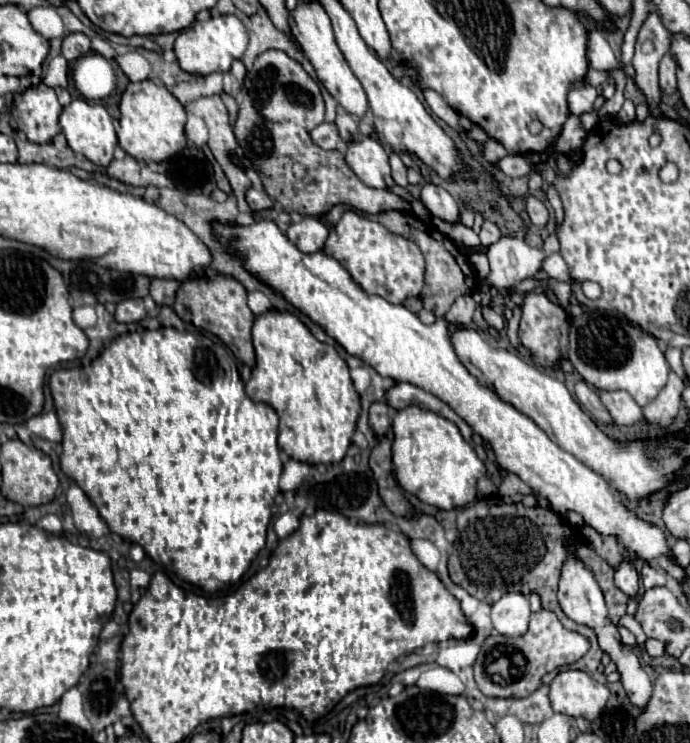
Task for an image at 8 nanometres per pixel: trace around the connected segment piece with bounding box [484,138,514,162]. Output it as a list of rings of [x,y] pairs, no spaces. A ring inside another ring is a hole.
[[[488,138],[488,140],[484,142],[484,156],[486,156],[490,162],[492,162],[492,152],[498,152],[498,158],[502,158],[502,156],[514,156],[514,152],[506,150],[498,140]]]

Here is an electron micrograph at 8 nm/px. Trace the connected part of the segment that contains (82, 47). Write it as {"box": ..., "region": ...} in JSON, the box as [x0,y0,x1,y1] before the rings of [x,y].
{"box":[62,34,90,60],"region":[[[68,34],[62,42],[62,56],[66,60],[76,60],[90,52],[90,38],[86,34]]]}

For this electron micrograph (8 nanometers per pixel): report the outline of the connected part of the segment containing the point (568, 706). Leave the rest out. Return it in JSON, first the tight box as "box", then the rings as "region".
{"box":[550,670,610,720],"region":[[[582,670],[560,672],[550,682],[552,710],[572,718],[582,716],[594,720],[602,712],[608,696],[610,690]]]}

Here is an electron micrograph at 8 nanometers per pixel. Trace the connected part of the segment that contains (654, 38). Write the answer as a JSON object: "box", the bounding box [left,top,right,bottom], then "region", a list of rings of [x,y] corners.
{"box":[632,12,670,114],"region":[[[650,12],[638,32],[636,52],[632,58],[632,66],[636,70],[636,82],[642,88],[646,102],[650,106],[650,114],[662,114],[656,104],[660,100],[660,88],[656,88],[658,62],[670,48],[670,32],[662,26],[658,14]]]}

